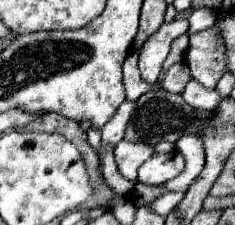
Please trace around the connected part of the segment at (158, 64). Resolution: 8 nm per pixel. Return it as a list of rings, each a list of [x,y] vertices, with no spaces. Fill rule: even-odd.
[[[174,19],[172,23],[164,23],[140,49],[140,73],[148,83],[158,81],[158,75],[162,71],[162,63],[168,57],[170,43],[184,35],[188,31],[188,21],[186,19]]]

